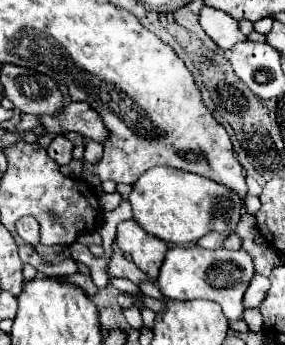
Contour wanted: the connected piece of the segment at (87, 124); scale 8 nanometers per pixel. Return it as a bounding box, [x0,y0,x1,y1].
[37,103,107,147]

